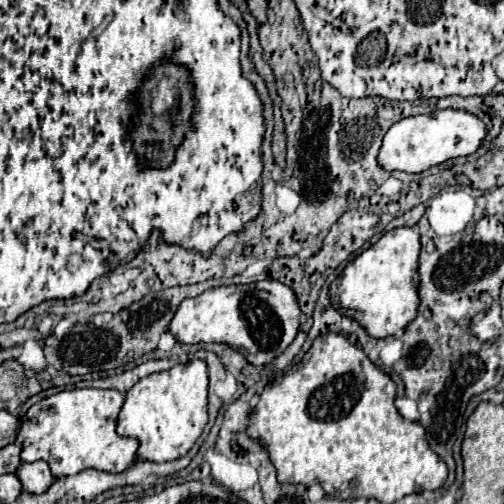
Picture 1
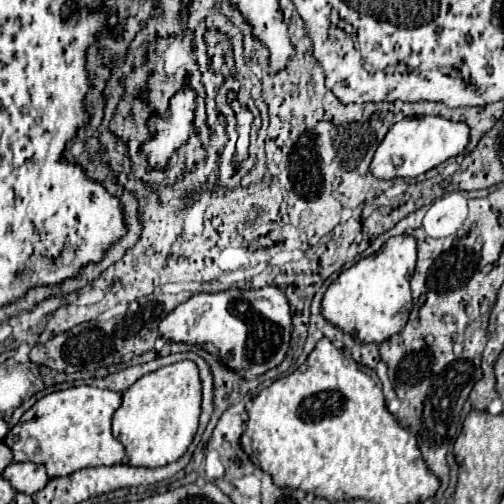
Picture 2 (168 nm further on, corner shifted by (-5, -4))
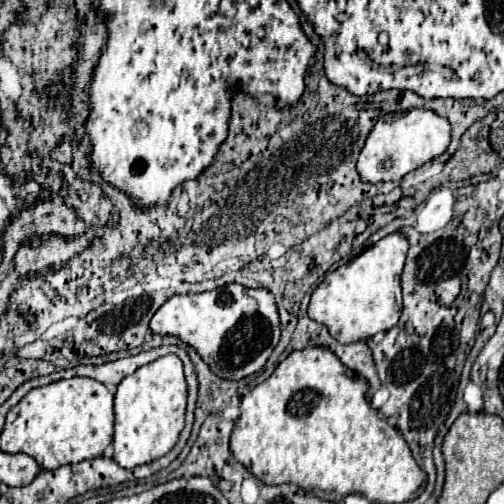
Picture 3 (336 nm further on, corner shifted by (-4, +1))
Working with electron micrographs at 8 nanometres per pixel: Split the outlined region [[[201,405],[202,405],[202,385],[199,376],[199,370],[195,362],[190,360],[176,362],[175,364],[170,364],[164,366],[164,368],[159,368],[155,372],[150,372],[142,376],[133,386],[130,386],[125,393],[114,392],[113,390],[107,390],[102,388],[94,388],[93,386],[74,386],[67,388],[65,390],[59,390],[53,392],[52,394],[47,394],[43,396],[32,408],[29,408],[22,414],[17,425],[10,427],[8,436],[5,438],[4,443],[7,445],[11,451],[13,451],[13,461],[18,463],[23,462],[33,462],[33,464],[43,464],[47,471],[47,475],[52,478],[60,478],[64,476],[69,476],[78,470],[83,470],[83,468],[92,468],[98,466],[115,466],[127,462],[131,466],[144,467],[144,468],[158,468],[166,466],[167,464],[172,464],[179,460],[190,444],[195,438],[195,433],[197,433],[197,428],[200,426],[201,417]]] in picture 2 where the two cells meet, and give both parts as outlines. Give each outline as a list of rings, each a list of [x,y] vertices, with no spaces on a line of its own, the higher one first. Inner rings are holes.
[[[190,360],[176,362],[142,376],[125,393],[112,418],[112,433],[126,451],[131,466],[158,468],[179,460],[200,426],[202,385],[199,370]]]
[[[74,386],[43,396],[32,408],[22,414],[17,425],[10,427],[4,443],[13,451],[13,461],[43,464],[52,478],[69,476],[83,468],[115,466],[127,462],[123,444],[112,433],[112,418],[121,406],[122,393],[93,386]]]

